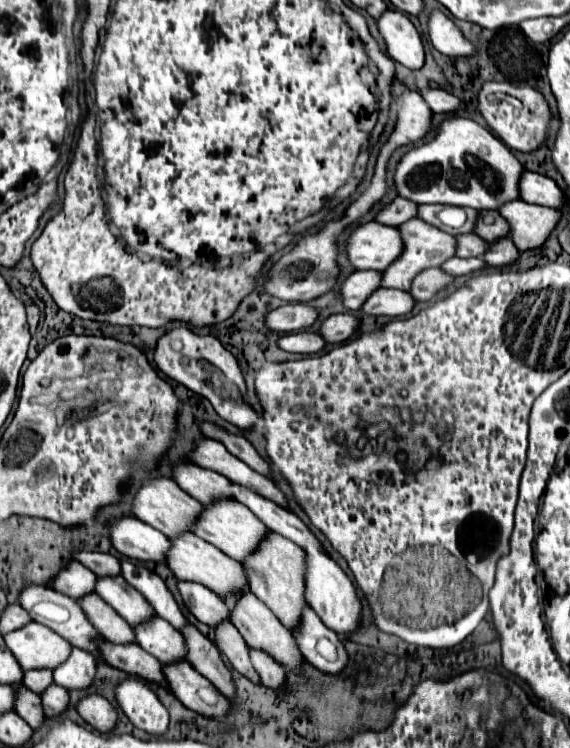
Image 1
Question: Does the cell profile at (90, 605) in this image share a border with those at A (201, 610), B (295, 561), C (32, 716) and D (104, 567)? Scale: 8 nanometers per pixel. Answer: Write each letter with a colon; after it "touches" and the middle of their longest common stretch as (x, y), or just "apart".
A: apart
B: apart
C: apart
D: apart

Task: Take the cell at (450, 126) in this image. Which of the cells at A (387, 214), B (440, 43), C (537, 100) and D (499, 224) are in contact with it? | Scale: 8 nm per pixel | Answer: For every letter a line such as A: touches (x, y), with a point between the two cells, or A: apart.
A: touches (409, 200)
B: apart
C: touches (499, 138)
D: touches (488, 208)

